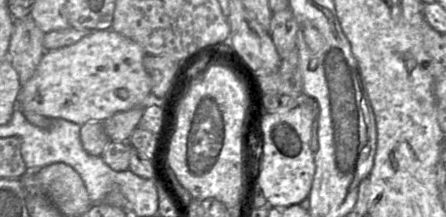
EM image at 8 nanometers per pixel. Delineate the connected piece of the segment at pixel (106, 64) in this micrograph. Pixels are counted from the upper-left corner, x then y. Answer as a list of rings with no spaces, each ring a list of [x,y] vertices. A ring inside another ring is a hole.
[[[112,29],[93,31],[70,46],[45,51],[33,76],[22,85],[16,107],[82,126],[145,105],[151,95],[151,78],[143,65],[145,54],[139,44]]]

